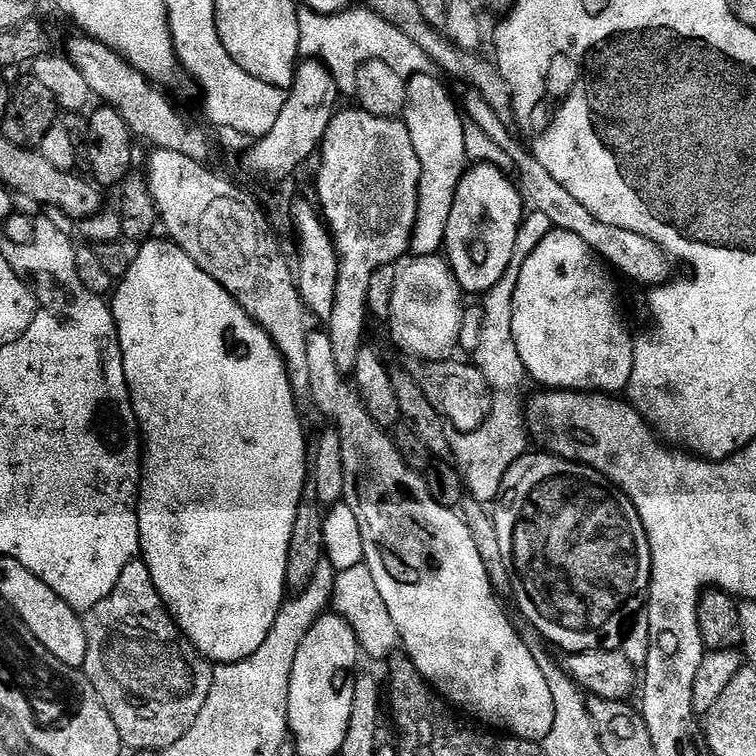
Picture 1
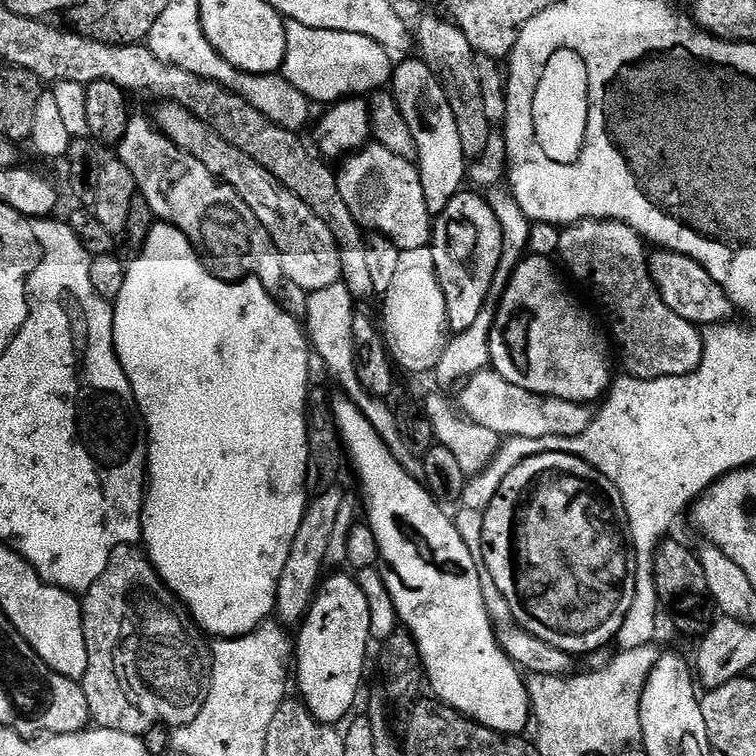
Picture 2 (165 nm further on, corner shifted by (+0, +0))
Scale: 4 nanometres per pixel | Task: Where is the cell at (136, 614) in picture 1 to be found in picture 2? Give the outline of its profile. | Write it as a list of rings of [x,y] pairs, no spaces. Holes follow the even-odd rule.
[[[123,544],[114,550],[102,578],[90,586],[88,592],[83,593],[82,607],[84,610],[84,633],[86,634],[86,646],[88,647],[88,669],[83,678],[84,693],[88,699],[88,705],[92,711],[92,720],[99,727],[109,728],[125,732],[131,736],[140,736],[148,732],[156,724],[167,724],[179,726],[190,723],[202,710],[202,706],[208,700],[208,691],[212,685],[212,657],[210,655],[210,644],[202,635],[201,629],[196,626],[188,628],[189,621],[183,615],[179,616],[172,607],[177,607],[178,601],[174,593],[165,586],[162,578],[156,573],[156,567],[148,561],[148,553],[143,547],[135,544]]]

